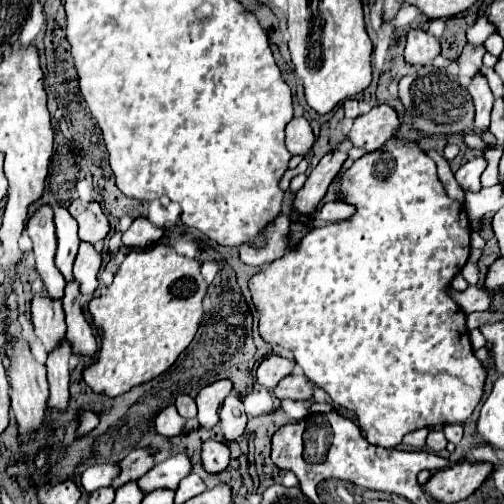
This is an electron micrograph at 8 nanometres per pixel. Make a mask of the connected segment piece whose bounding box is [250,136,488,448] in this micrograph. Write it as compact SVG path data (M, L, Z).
M394 136L380 150L368 152L362 158L358 158L342 174L342 190L344 190L344 200L356 206L356 214L344 222L334 222L334 224L314 228L310 234L302 238L296 250L286 252L282 258L274 260L264 272L258 272L250 280L252 302L260 314L260 336L270 344L278 344L290 350L294 354L296 364L304 370L310 382L324 388L336 404L354 410L358 416L358 426L366 434L368 442L384 448L396 448L402 442L402 436L406 432L412 432L418 428L432 428L438 424L444 426L444 424L466 422L484 396L488 372L472 350L468 328L466 328L466 314L446 294L446 288L450 286L454 274L462 270L462 266L470 256L470 222L464 212L464 206L446 196L444 186L436 176L434 160L414 140L402 140Z

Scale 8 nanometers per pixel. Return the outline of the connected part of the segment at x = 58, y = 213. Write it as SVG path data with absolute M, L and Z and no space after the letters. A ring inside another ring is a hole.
M54 206L54 222L56 222L56 236L58 236L56 266L66 280L72 280L72 264L80 244L76 222L62 206Z

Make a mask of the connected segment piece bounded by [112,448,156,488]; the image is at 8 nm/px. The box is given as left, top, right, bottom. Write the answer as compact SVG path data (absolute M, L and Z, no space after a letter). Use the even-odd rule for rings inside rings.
M138 448L138 450L130 452L118 464L120 464L120 476L112 482L112 488L118 488L130 480L138 480L156 464L156 460L154 460L154 454L150 448Z

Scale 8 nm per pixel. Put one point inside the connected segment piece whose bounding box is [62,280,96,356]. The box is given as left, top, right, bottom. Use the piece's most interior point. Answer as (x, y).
(79, 332)

